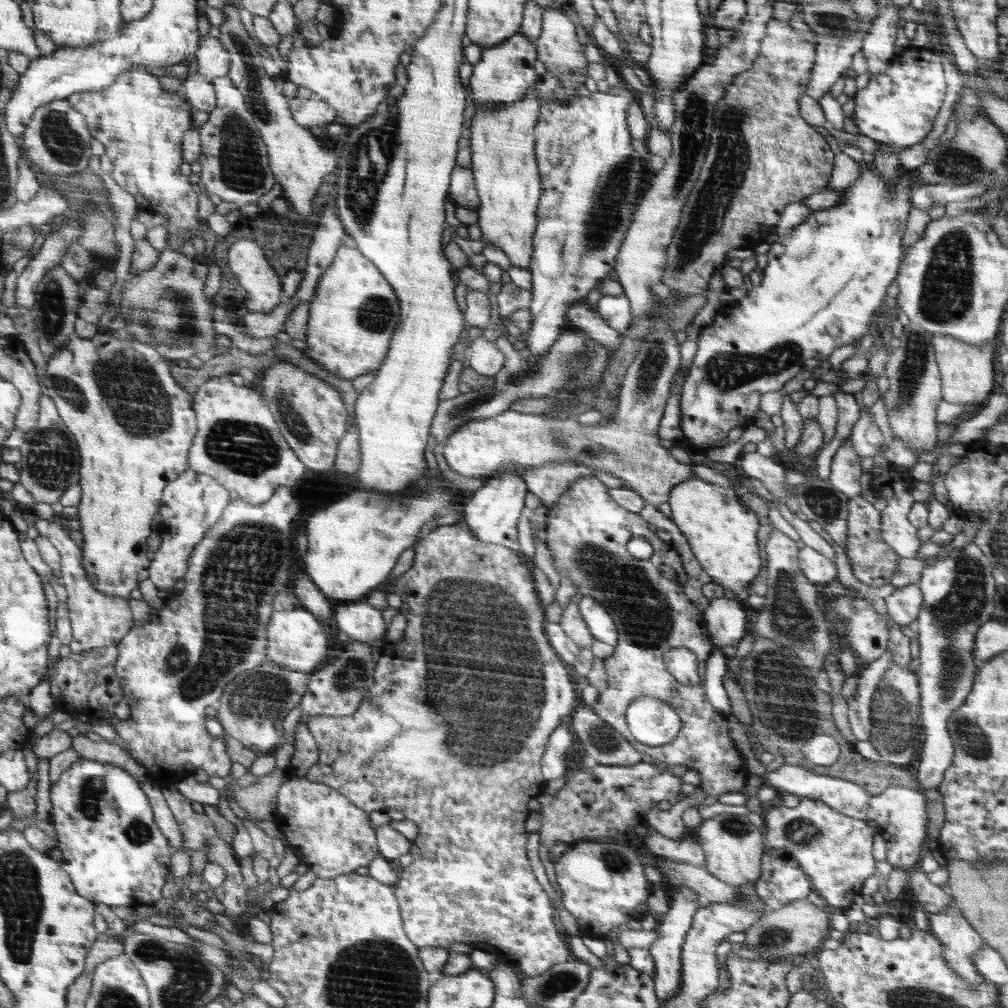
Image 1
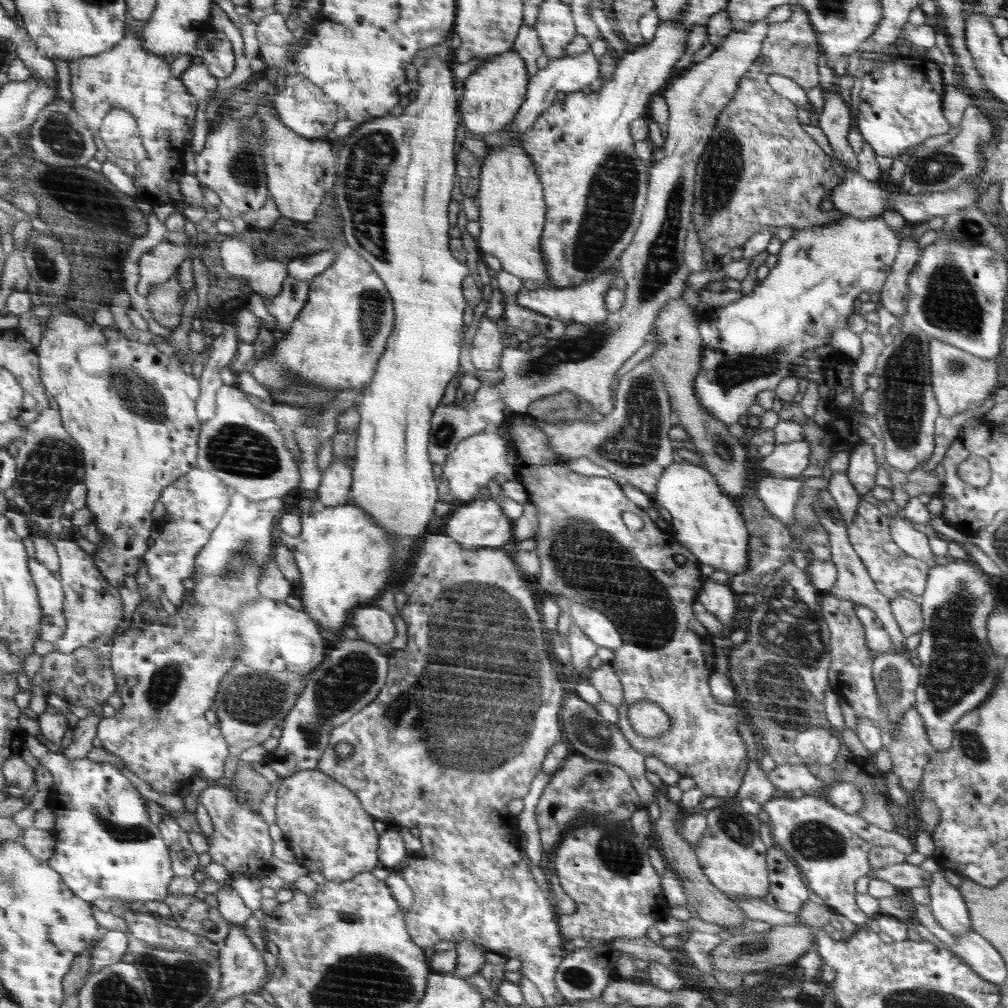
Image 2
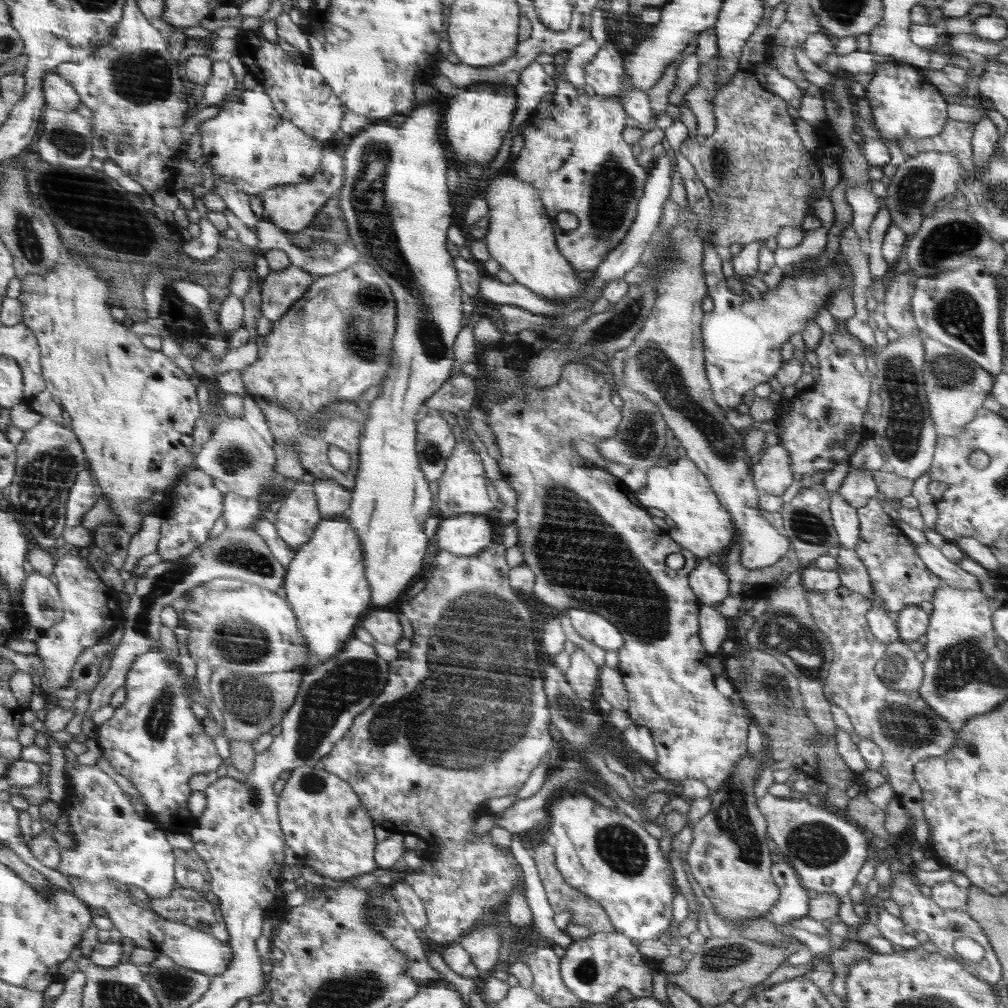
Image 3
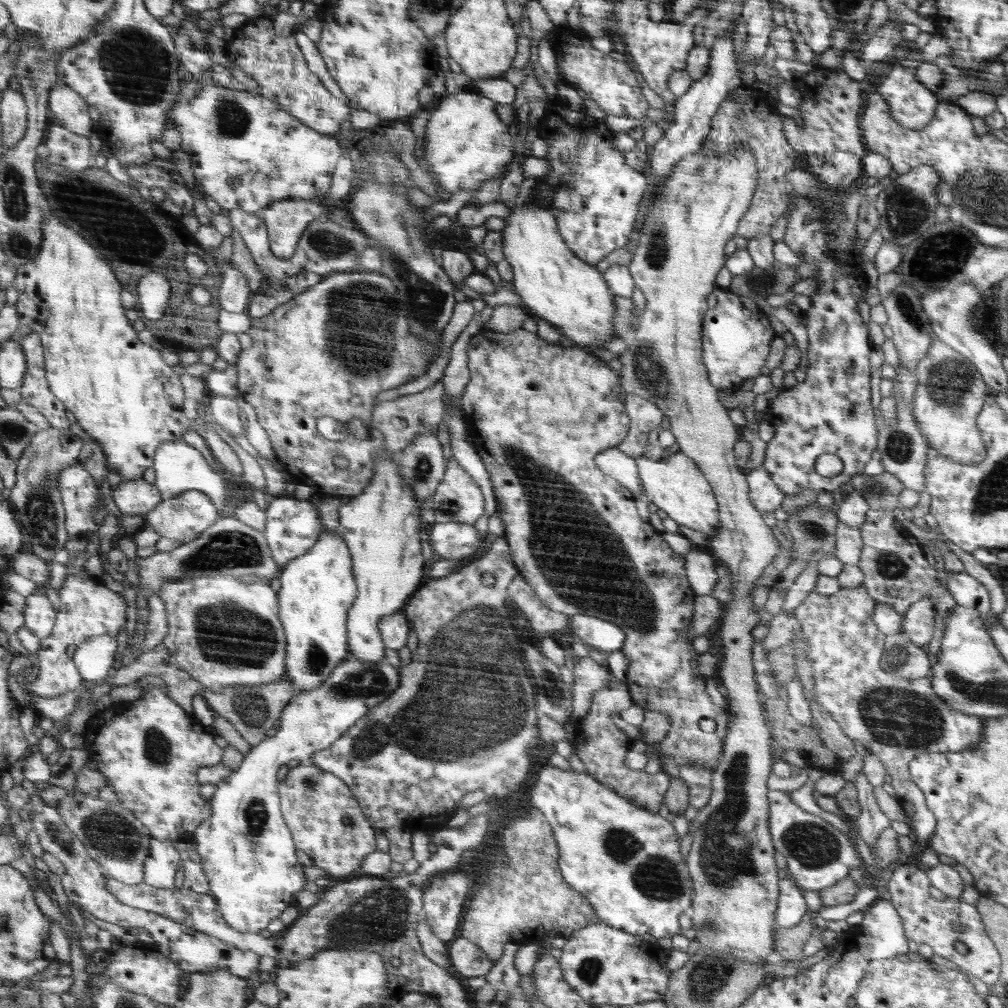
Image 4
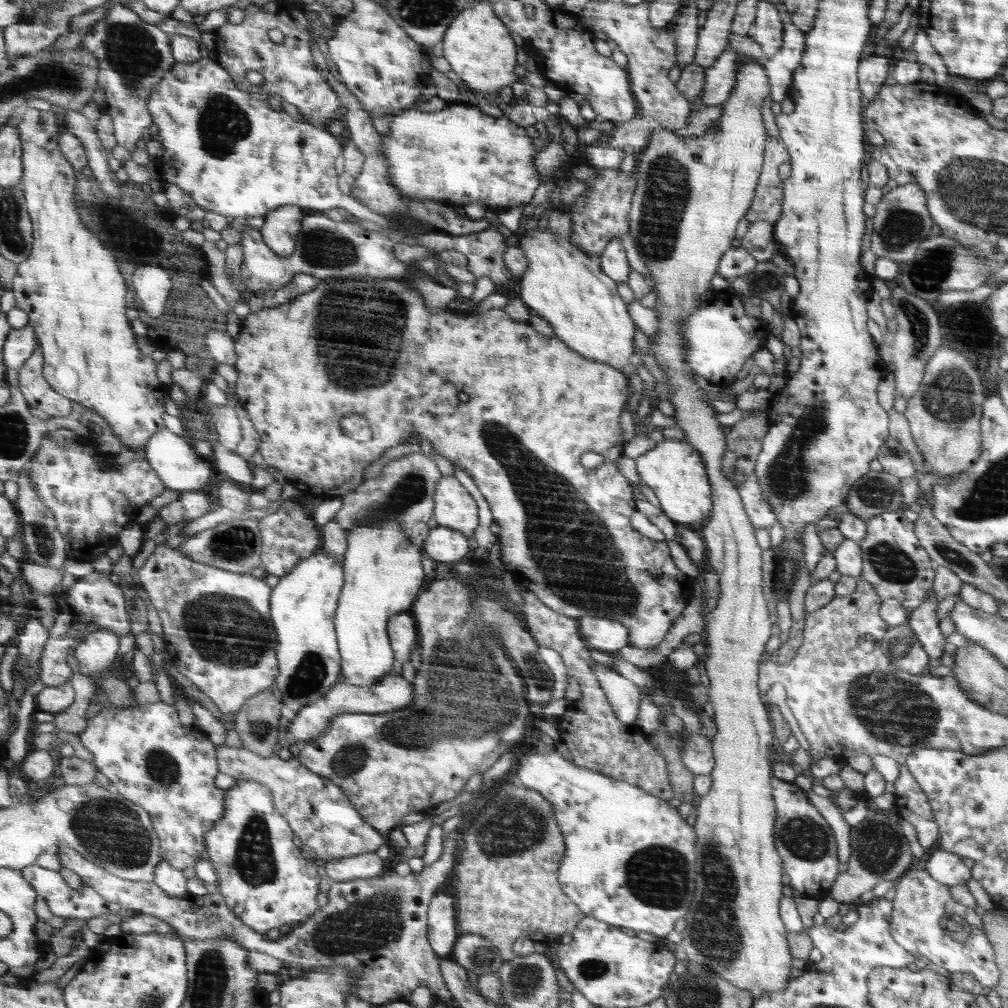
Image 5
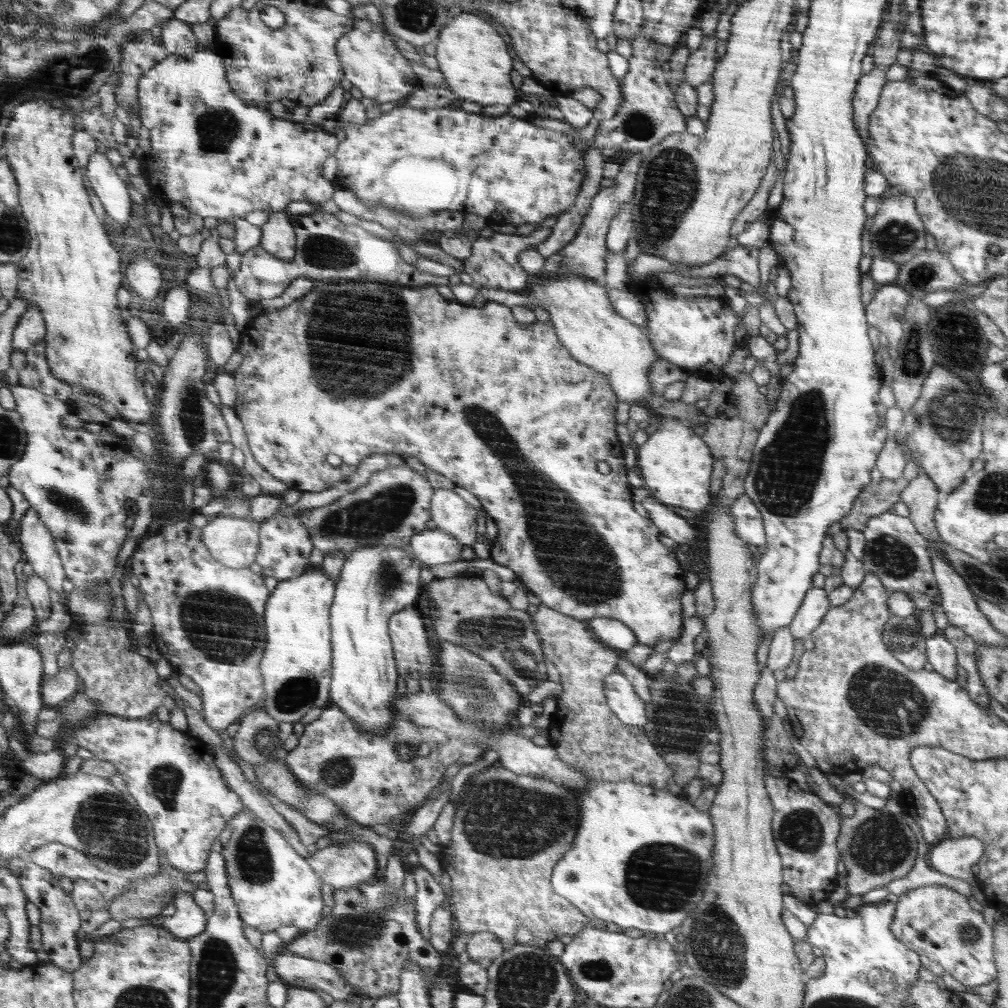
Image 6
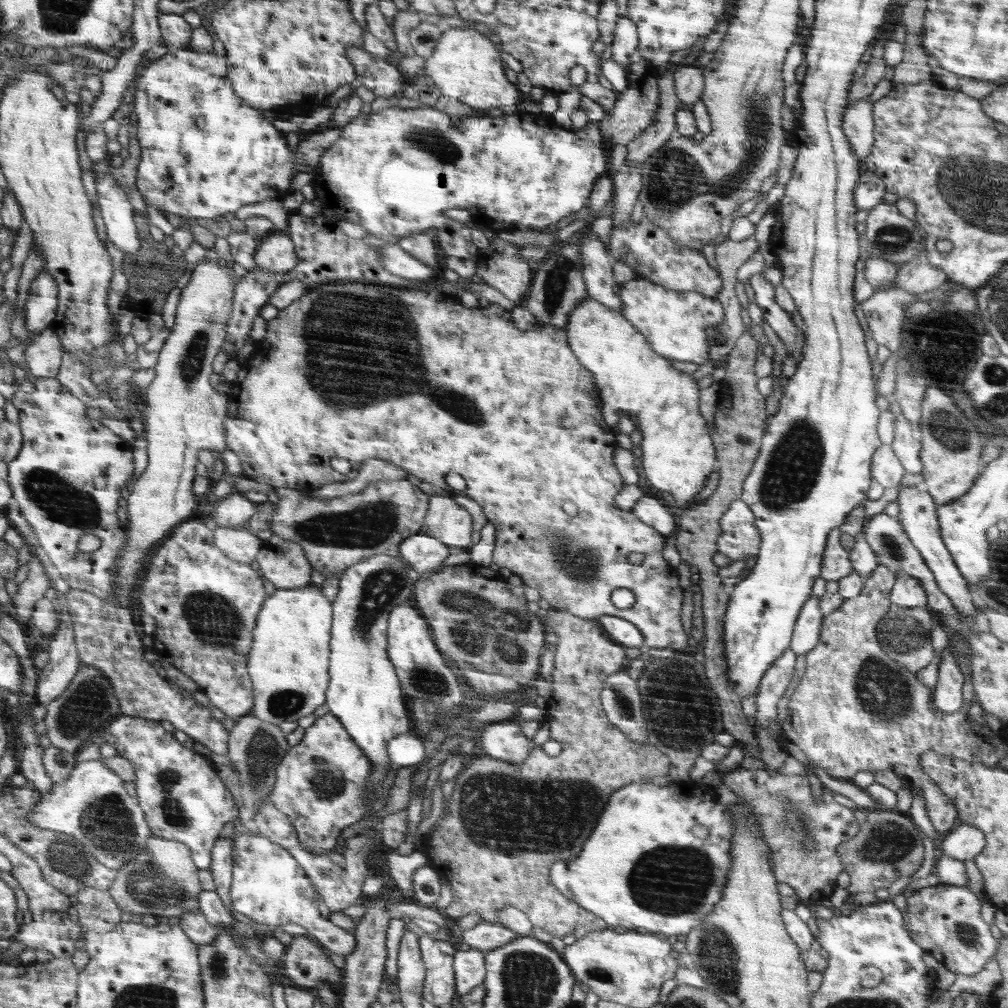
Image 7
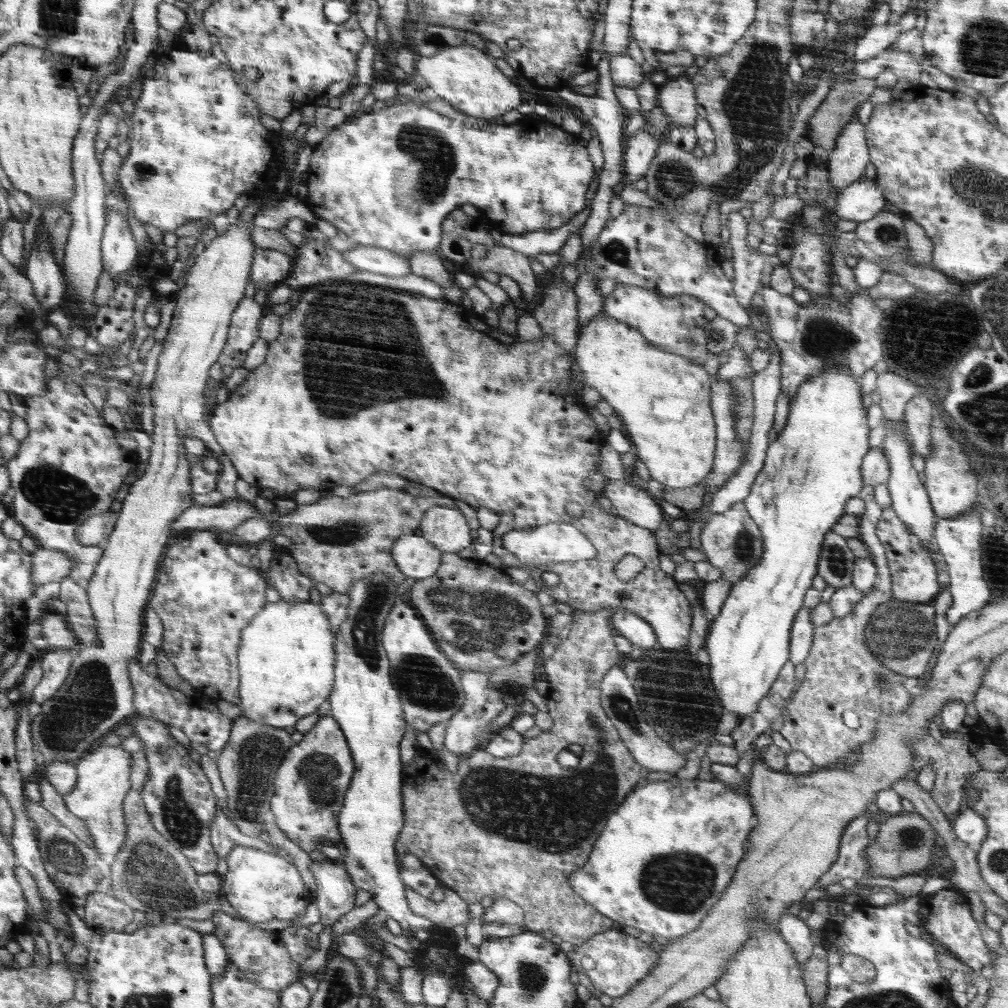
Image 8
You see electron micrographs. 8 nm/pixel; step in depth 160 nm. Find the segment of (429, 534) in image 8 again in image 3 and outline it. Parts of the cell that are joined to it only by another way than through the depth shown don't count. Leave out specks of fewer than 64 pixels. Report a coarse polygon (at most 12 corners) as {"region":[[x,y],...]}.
{"region":[[455,444],[438,482],[441,519],[494,512],[474,445]]}

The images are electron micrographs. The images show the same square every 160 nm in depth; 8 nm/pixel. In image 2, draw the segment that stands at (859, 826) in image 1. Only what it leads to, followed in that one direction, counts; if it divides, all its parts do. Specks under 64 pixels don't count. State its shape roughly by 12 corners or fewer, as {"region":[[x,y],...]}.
{"region":[[827,799],[763,805],[774,844],[825,904],[858,928],[858,878],[924,888],[907,862],[871,869],[874,844],[910,855],[910,838]]}

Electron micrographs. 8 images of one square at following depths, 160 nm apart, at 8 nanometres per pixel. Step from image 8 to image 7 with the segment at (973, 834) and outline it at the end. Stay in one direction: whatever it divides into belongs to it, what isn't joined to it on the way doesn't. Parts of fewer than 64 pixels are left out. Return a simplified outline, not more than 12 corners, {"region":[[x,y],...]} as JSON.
{"region":[[957,823],[941,854],[973,860],[984,847],[979,828]]}

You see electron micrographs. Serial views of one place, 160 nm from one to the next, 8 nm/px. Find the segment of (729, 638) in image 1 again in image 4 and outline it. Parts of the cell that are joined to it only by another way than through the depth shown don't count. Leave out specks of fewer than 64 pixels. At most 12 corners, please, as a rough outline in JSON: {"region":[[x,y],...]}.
{"region":[[694,547],[684,557],[687,579],[700,596],[719,582],[706,549]]}

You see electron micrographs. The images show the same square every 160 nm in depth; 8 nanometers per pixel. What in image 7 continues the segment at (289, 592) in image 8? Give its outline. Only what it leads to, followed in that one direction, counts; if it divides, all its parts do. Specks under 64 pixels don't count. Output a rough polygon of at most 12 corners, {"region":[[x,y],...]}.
{"region":[[273,534],[255,560],[277,589],[313,584],[296,542]]}

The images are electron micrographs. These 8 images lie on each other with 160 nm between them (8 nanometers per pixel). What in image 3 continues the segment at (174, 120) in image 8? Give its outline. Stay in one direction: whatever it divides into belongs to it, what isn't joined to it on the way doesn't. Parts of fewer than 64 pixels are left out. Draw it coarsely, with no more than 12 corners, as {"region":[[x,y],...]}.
{"region":[[252,82],[196,131],[253,197],[318,174],[327,142]]}

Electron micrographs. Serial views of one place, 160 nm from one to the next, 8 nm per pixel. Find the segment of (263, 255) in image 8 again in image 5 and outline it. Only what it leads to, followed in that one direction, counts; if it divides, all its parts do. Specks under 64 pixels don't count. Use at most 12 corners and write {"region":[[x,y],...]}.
{"region":[[288,205],[267,212],[259,231],[270,250],[294,254],[306,216]]}

